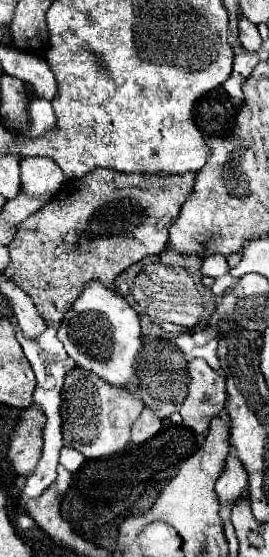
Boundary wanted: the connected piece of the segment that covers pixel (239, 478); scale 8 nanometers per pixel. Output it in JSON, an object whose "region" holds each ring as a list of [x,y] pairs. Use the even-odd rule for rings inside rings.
{"region":[[[230,454],[224,466],[224,472],[216,482],[216,494],[218,494],[220,506],[230,508],[232,504],[236,504],[246,494],[246,488],[248,488],[246,470],[242,470],[242,464],[238,462],[238,458]]]}

